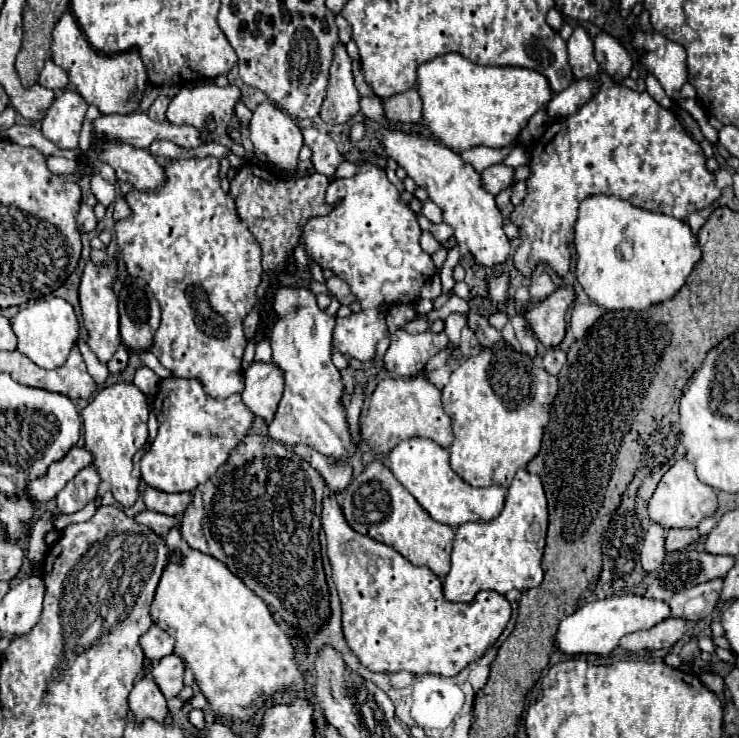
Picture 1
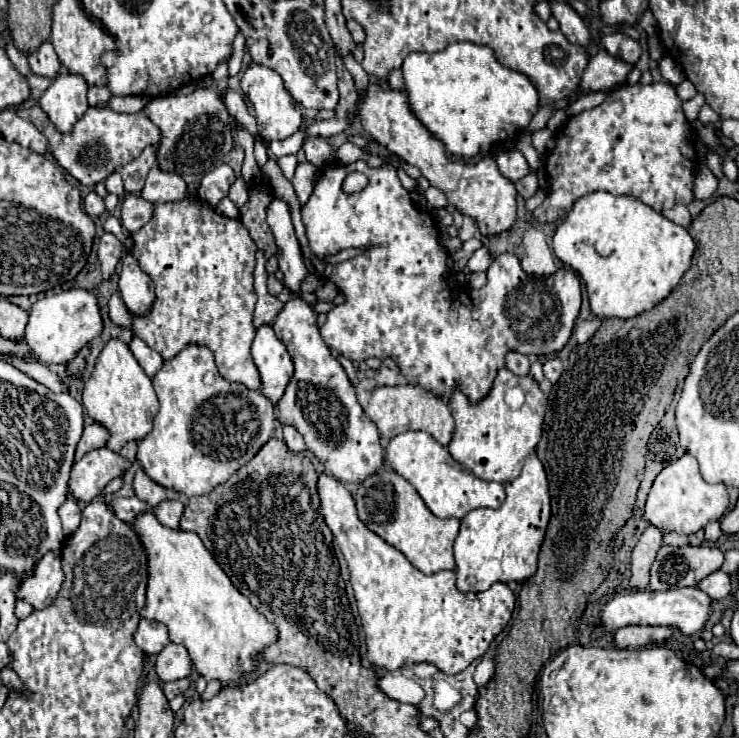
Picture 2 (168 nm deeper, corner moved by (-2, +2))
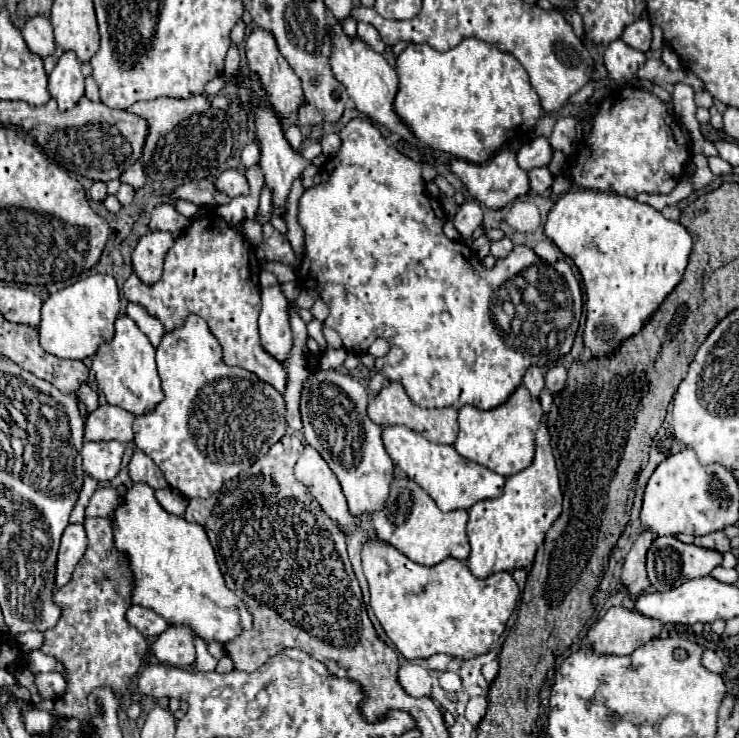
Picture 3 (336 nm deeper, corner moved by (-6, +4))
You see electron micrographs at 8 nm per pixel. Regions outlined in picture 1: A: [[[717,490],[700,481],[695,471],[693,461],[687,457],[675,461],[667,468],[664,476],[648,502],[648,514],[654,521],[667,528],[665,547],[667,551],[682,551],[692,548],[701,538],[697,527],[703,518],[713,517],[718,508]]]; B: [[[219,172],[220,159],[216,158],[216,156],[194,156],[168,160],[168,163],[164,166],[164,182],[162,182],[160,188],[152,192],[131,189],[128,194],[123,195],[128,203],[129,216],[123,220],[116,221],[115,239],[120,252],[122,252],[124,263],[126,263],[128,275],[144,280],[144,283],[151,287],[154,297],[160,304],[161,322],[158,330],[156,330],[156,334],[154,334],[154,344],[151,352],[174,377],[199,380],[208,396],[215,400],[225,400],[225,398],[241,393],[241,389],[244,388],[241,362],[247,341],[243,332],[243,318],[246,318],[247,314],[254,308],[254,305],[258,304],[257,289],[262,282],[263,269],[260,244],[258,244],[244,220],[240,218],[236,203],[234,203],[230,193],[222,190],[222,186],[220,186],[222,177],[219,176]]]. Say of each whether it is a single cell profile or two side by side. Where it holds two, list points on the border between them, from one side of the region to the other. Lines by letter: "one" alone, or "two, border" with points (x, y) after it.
A: two, border (696, 528), (681, 528), (667, 529)
B: one

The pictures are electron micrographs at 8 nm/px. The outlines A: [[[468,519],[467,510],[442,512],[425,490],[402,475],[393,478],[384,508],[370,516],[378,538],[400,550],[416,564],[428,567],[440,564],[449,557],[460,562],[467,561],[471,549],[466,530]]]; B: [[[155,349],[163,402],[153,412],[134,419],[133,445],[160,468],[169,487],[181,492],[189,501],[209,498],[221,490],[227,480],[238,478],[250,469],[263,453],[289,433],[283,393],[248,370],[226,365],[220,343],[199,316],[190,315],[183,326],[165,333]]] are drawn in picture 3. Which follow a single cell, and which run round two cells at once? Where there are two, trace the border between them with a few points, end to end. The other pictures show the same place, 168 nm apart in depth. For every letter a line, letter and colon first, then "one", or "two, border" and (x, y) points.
A: one
B: one

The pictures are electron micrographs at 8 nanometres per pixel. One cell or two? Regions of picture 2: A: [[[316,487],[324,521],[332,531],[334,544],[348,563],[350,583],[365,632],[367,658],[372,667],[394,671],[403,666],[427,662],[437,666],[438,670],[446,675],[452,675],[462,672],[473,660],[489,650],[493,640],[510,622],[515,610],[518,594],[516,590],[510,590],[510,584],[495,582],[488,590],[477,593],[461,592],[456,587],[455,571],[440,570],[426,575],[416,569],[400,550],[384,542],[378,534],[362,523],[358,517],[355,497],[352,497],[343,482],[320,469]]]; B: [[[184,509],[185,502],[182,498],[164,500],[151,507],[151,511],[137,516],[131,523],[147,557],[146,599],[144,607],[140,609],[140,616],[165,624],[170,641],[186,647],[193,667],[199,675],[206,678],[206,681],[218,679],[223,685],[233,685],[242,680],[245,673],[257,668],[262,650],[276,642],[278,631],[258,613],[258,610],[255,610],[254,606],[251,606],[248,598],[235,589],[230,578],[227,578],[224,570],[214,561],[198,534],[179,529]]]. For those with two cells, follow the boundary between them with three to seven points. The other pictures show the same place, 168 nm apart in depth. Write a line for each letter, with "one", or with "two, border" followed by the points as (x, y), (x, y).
A: one
B: two, border (152, 510), (162, 523), (178, 529)

